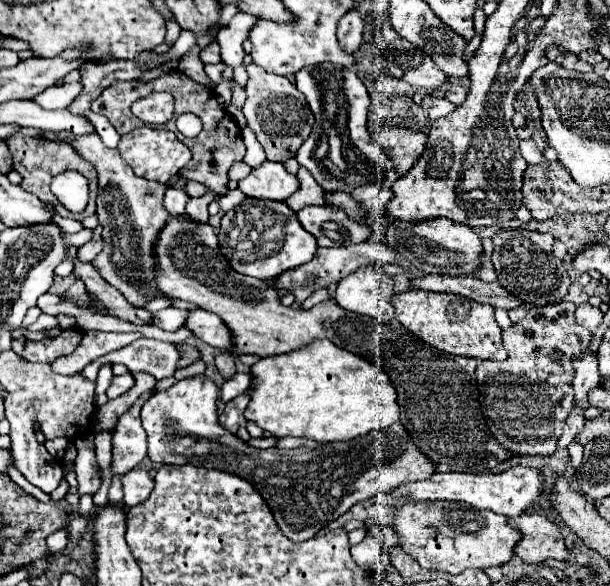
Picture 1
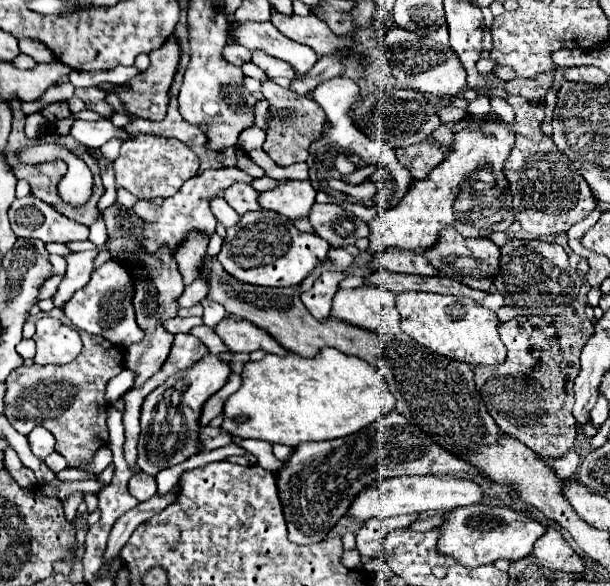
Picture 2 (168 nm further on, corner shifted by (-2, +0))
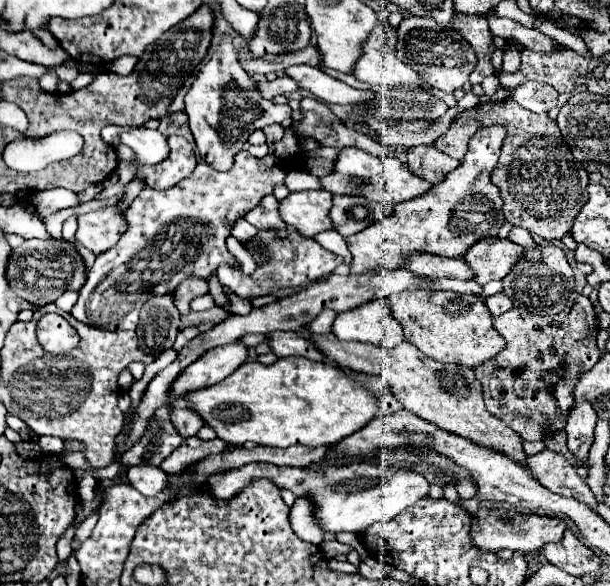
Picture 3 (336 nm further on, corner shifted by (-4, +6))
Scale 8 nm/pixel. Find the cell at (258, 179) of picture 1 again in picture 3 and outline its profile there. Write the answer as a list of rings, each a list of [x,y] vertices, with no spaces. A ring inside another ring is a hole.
[[[326,190],[292,192],[280,202],[280,216],[304,238],[314,238],[324,230],[334,230],[334,224],[328,216],[330,208],[332,194]]]

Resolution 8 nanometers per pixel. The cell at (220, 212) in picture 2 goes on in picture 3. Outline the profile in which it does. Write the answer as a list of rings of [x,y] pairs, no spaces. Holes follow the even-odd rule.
[[[244,218],[240,220],[240,222],[236,222],[236,228],[232,228],[234,232],[232,232],[232,236],[238,240],[238,242],[250,242],[250,240],[254,240],[256,238],[256,234],[258,234],[258,230],[252,226],[252,224],[248,224]]]

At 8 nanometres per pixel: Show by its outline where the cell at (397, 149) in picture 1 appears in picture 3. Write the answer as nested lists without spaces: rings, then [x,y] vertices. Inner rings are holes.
[[[414,146],[406,154],[406,164],[416,176],[440,184],[450,170],[460,166],[460,160],[442,154],[434,146]]]

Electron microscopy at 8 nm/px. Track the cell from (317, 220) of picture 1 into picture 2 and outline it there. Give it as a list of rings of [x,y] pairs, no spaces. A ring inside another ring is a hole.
[[[314,204],[310,224],[318,236],[322,236],[332,248],[352,246],[356,240],[370,234],[370,226],[358,218],[352,218],[338,204]]]

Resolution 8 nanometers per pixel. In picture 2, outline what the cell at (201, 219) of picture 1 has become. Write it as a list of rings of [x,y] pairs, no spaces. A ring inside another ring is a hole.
[[[194,230],[192,236],[188,236],[186,240],[182,240],[182,246],[178,246],[178,266],[184,278],[184,284],[190,284],[198,278],[198,264],[202,262],[202,256],[206,254],[206,246],[208,246],[208,238],[204,236],[202,230]]]

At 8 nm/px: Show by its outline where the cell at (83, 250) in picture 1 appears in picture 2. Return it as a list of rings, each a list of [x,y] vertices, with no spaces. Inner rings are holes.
[[[53,275],[49,278],[42,286],[42,290],[40,290],[40,296],[38,297],[38,301],[51,299],[53,295],[56,293],[58,286],[61,281],[64,279],[64,276]]]

